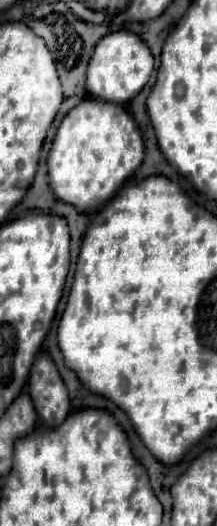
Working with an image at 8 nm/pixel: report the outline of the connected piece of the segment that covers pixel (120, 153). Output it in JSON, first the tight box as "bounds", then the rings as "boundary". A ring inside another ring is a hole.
{"bounds":[49,98,145,214],"boundary":[[[85,98],[61,122],[49,152],[49,186],[57,200],[89,214],[103,208],[141,166],[145,156],[143,136],[133,116],[119,104]]]}

